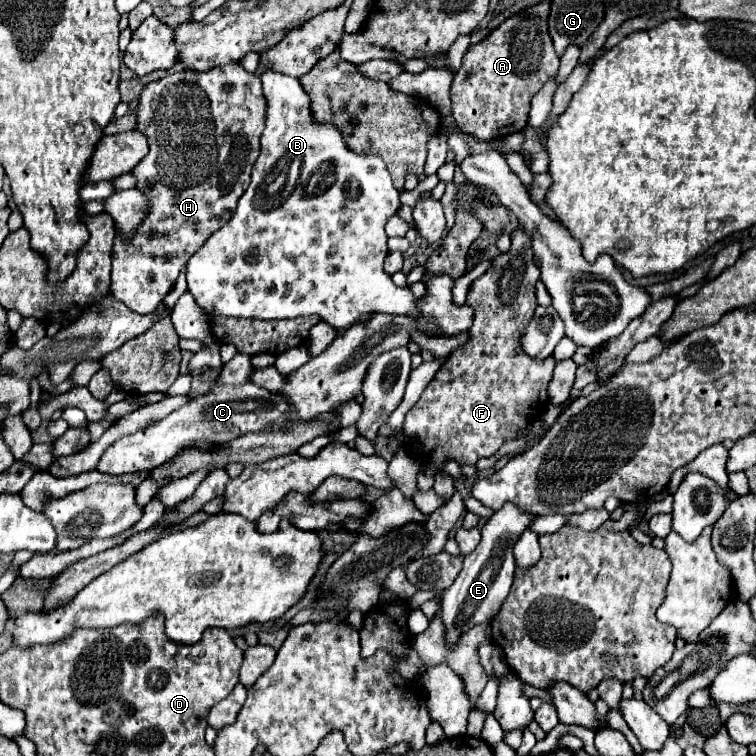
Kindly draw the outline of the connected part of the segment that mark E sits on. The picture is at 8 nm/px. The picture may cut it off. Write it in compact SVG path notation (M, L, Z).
M504 504L504 508L496 510L494 516L482 528L480 544L472 554L464 558L462 572L442 596L442 622L446 624L448 644L456 644L460 632L466 632L466 628L482 622L490 622L500 610L500 606L504 604L504 598L508 596L516 570L512 546L516 538L528 528L528 520L532 520L530 514L520 512L514 504Z

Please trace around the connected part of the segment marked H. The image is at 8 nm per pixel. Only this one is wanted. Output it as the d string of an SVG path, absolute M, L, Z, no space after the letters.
M232 62L226 66L216 66L208 72L192 72L192 70L178 70L172 74L166 74L164 78L150 82L144 86L142 94L140 94L140 102L136 108L136 128L138 132L142 132L148 138L148 154L128 172L136 178L136 190L140 190L146 200L148 200L148 212L142 220L142 224L138 224L136 232L124 240L120 232L116 232L114 236L114 250L112 250L112 294L124 302L130 310L138 312L138 314L150 314L162 300L164 296L174 288L176 278L180 274L180 270L184 268L184 264L188 262L188 258L216 232L220 230L230 218L232 212L236 210L236 200L240 200L240 196L244 194L244 188L248 188L248 176L252 172L252 164L256 162L258 154L260 154L260 136L264 132L264 124L266 124L266 110L268 110L268 102L264 100L264 92L260 88L260 76L256 72L246 72L244 66L240 62Z

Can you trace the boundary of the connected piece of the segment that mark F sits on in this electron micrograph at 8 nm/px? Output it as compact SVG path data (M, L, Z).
M516 228L512 234L512 248L506 254L496 256L492 268L470 284L466 296L466 304L474 310L474 322L468 328L470 338L448 356L404 422L404 434L412 438L412 450L418 454L424 466L434 466L436 472L442 472L448 460L456 460L462 466L476 464L480 458L496 454L502 444L514 440L518 432L524 430L548 406L548 384L552 380L556 360L554 356L544 360L532 358L524 354L520 344L522 332L538 306L534 294L534 284L538 278L540 270L534 264L532 246L528 240L524 240L524 232Z

